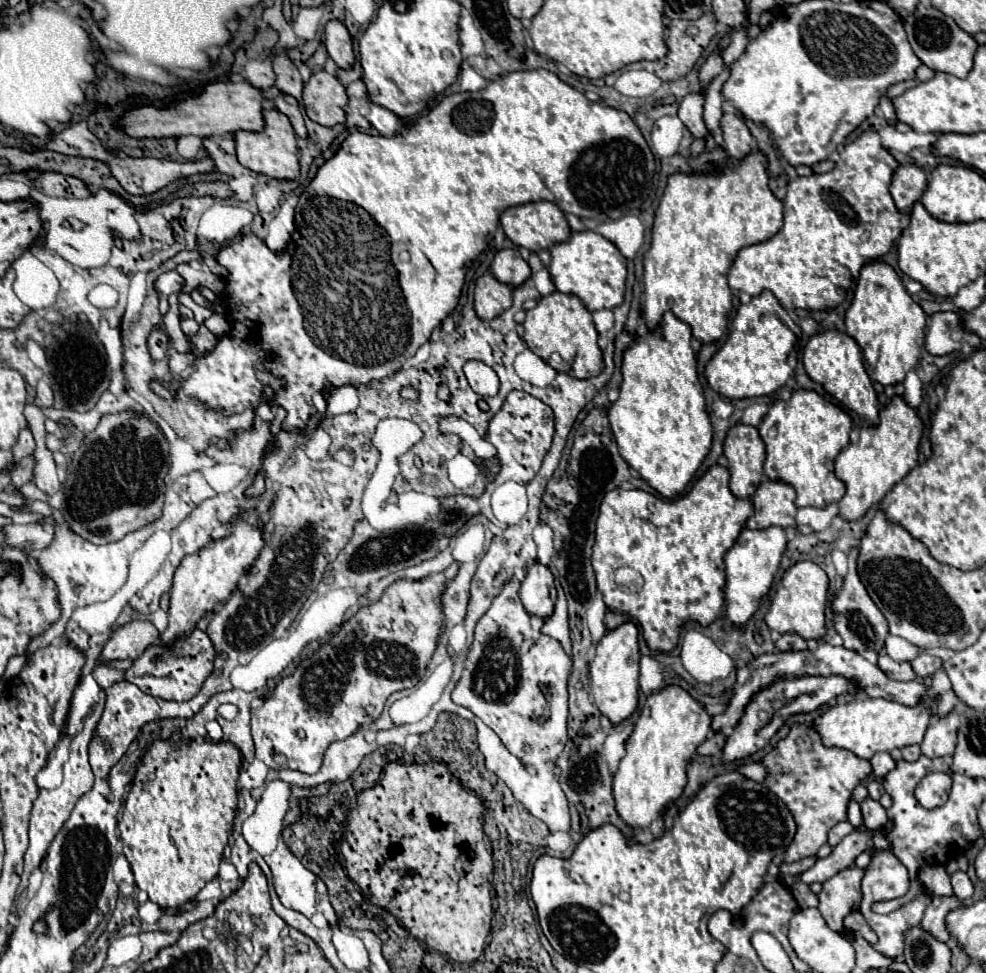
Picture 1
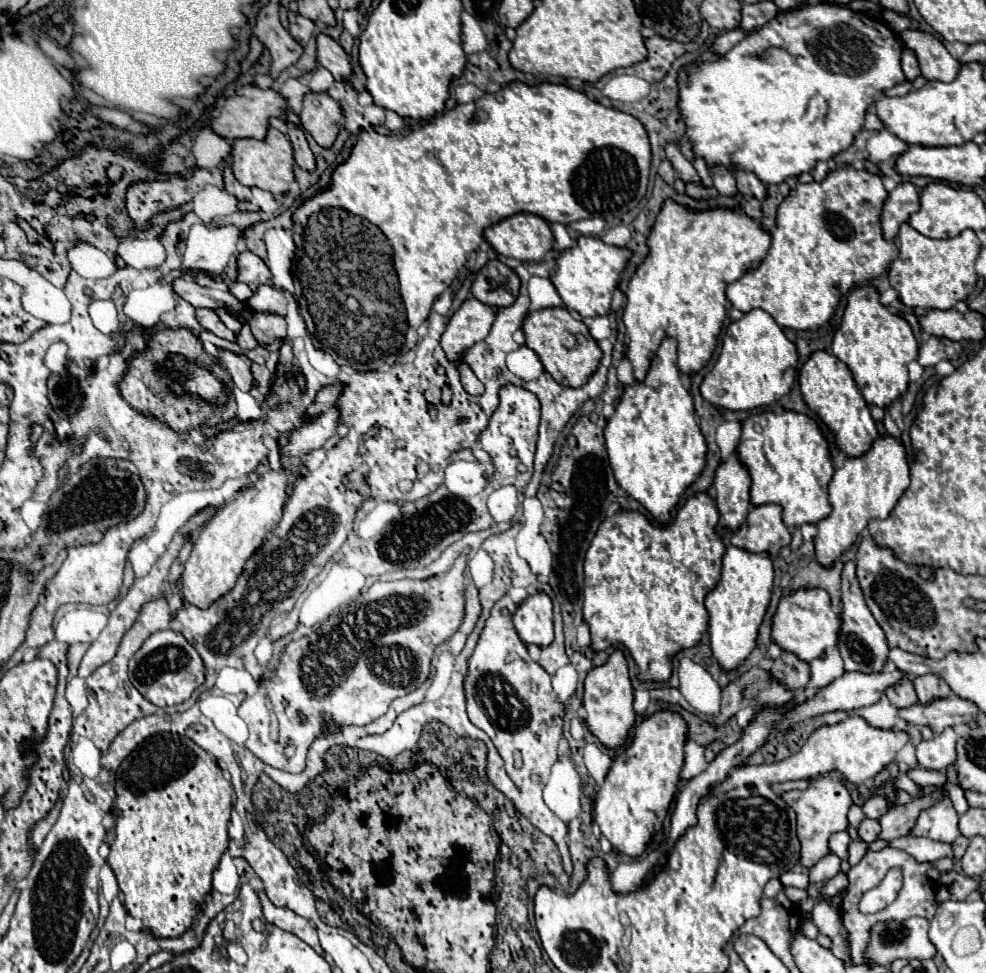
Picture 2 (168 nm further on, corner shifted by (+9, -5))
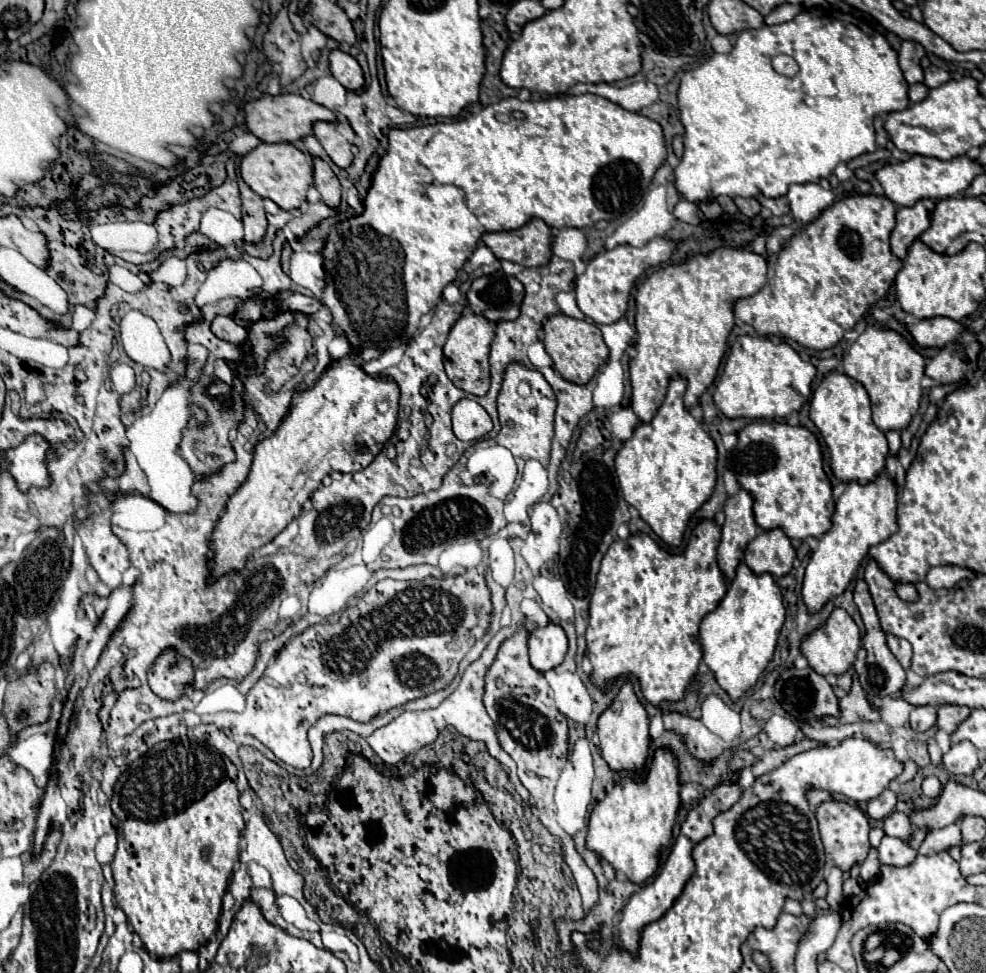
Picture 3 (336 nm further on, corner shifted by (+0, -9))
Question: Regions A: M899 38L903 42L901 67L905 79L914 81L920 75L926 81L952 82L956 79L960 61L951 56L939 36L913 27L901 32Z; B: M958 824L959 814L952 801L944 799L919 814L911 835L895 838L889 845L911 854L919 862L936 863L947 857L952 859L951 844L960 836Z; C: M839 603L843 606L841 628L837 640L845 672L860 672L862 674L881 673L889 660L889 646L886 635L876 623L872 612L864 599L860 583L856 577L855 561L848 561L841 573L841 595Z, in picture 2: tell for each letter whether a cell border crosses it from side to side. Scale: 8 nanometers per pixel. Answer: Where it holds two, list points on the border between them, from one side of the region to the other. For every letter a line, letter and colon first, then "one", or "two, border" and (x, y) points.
A: two, border (903, 47), (909, 47), (914, 53), (921, 74)
B: two, border (911, 835), (924, 835), (931, 839), (946, 841), (950, 845)
C: one

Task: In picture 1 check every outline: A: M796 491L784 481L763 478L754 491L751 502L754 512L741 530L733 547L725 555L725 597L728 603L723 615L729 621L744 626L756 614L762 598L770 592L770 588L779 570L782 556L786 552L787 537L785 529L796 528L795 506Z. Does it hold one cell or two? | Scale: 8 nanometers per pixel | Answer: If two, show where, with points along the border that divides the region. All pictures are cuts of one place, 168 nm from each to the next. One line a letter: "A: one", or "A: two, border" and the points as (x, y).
A: two, border (746, 528), (764, 528), (774, 524), (784, 529)

